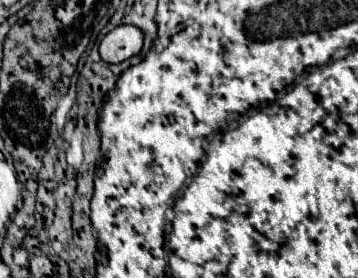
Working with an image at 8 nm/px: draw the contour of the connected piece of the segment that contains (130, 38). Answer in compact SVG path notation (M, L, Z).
M119 25L107 33L99 45L101 59L105 63L121 63L133 55L139 55L143 49L145 33L135 25Z

